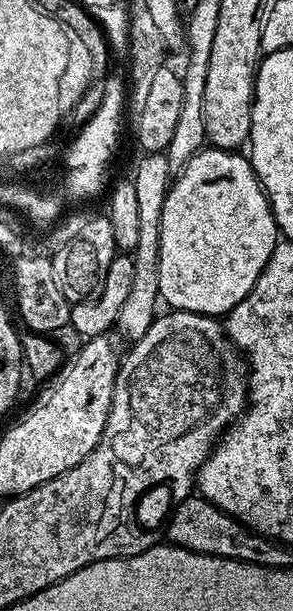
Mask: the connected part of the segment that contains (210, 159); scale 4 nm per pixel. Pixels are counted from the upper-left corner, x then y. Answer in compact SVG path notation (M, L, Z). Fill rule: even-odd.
M204 146L174 176L161 209L159 298L168 308L198 315L226 316L253 289L277 242L275 218L267 194L246 154Z

